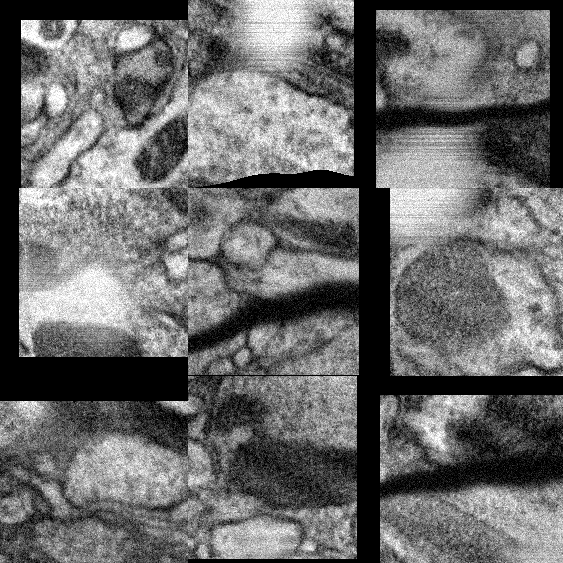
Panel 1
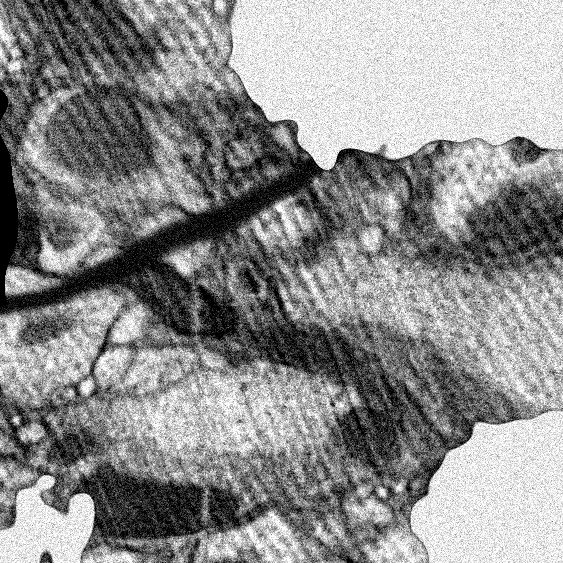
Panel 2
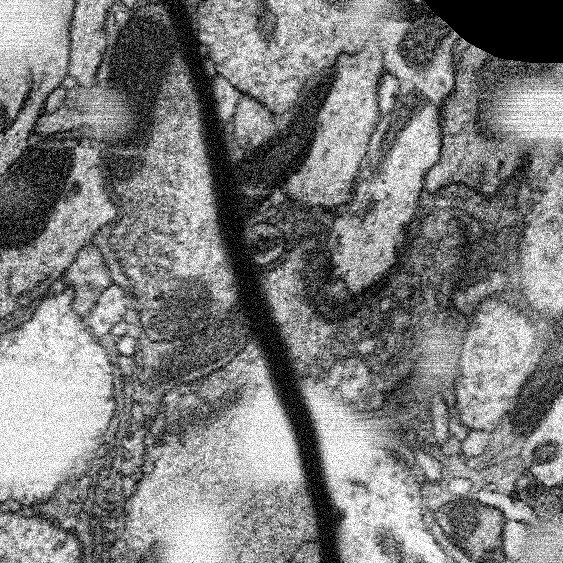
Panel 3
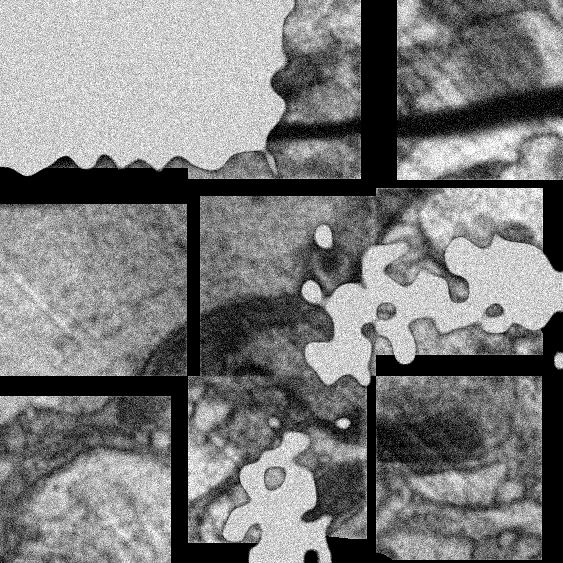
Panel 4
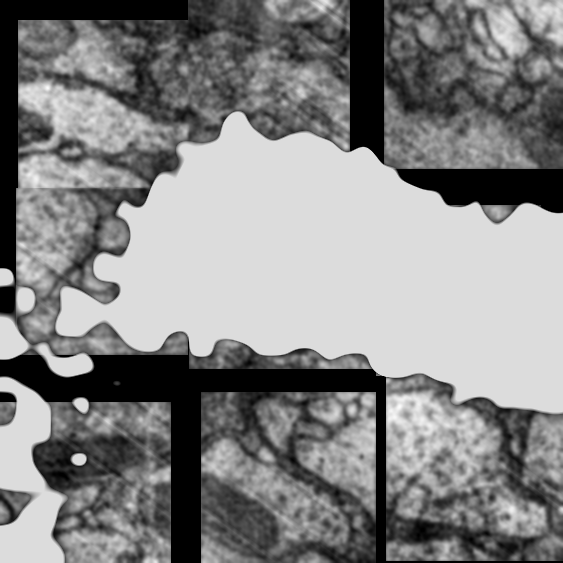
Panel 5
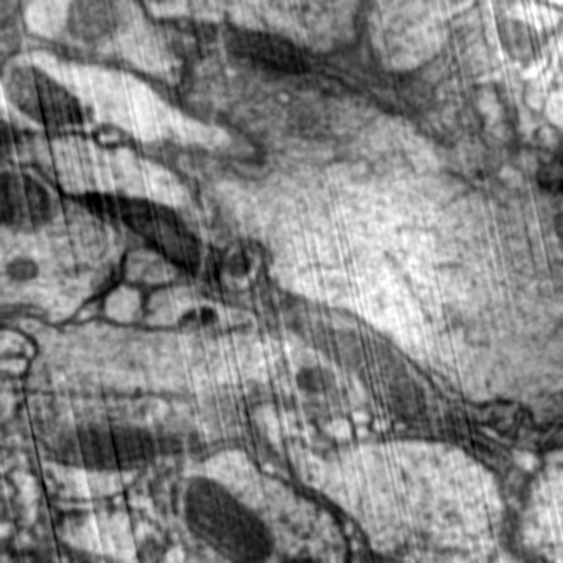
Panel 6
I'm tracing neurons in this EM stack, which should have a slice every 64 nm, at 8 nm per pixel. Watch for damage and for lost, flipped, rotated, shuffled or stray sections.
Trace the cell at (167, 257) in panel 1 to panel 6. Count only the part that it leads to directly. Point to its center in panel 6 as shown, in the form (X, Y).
(339, 428)

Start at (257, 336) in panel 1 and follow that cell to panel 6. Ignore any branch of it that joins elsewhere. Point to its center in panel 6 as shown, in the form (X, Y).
(124, 305)

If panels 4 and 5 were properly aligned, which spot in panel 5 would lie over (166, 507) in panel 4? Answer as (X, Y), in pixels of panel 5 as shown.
(370, 465)

